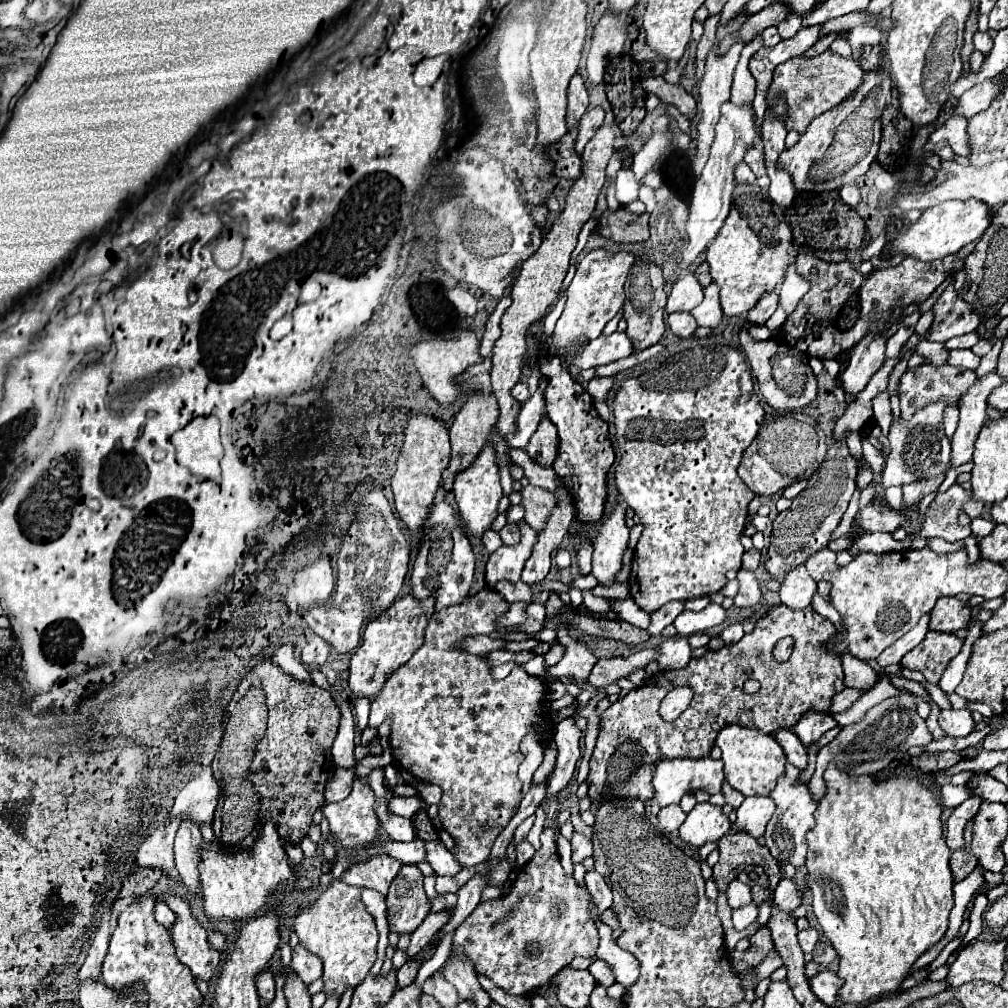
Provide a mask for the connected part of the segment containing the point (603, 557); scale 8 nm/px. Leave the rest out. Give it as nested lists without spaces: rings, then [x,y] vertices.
[[[618,503],[610,515],[602,521],[602,527],[594,539],[592,555],[592,575],[602,585],[612,585],[614,575],[622,567],[622,553],[628,547],[628,527],[626,527],[626,507]]]

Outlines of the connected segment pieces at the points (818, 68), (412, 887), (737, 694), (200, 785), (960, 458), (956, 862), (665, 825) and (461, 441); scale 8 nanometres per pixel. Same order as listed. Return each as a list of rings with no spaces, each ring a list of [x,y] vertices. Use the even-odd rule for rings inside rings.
[[[830,49],[812,59],[794,57],[786,63],[778,65],[778,69],[774,71],[772,83],[768,87],[767,106],[770,107],[775,98],[782,97],[788,107],[788,119],[792,119],[786,123],[788,131],[804,133],[814,117],[830,111],[832,107],[840,105],[842,101],[850,99],[854,95],[854,91],[858,89],[858,85],[862,85],[862,77],[864,77],[864,71],[860,69],[860,65],[856,61],[842,59],[842,57],[834,55]]]
[[[404,865],[390,885],[386,905],[390,929],[412,933],[428,915],[430,903],[424,891],[424,875],[416,865]]]
[[[778,605],[766,617],[762,617],[756,623],[752,633],[746,633],[738,643],[724,645],[718,651],[706,651],[702,657],[692,659],[684,669],[660,671],[652,679],[648,679],[642,687],[632,689],[626,697],[612,703],[602,713],[602,729],[600,729],[598,743],[596,743],[596,749],[594,749],[592,759],[590,759],[590,775],[588,775],[590,791],[588,793],[594,801],[594,805],[598,807],[598,803],[604,797],[610,799],[610,793],[614,797],[626,797],[626,799],[638,797],[642,801],[650,801],[654,797],[652,769],[654,769],[656,761],[660,761],[660,757],[648,757],[650,747],[652,749],[658,747],[658,753],[662,755],[662,759],[672,759],[672,757],[700,759],[700,757],[710,755],[716,733],[722,729],[722,725],[738,723],[742,727],[756,727],[756,729],[772,735],[778,727],[792,729],[796,725],[796,721],[806,711],[828,713],[832,695],[844,689],[844,673],[842,673],[840,657],[836,657],[836,653],[830,653],[826,647],[822,647],[824,643],[832,641],[832,637],[836,637],[836,627],[828,619],[818,615],[812,607],[790,609],[786,605]],[[782,637],[792,637],[794,639],[792,657],[784,663],[780,663],[772,657],[772,649],[774,649],[776,641],[782,639]],[[748,679],[760,681],[760,691],[758,693],[748,695],[748,693],[742,691],[742,687]],[[674,687],[690,687],[694,691],[694,697],[692,697],[690,707],[684,711],[684,715],[680,715],[672,723],[666,723],[666,721],[660,719],[658,707],[660,707],[660,701],[666,697],[666,693],[672,691]]]
[[[206,769],[202,775],[190,779],[190,783],[180,791],[166,815],[178,815],[182,819],[189,817],[197,825],[210,824],[214,819],[220,793],[220,781],[212,775],[212,769]]]
[[[996,371],[988,373],[986,377],[980,377],[960,399],[960,423],[956,433],[952,435],[952,467],[958,467],[962,463],[972,461],[974,453],[974,441],[978,439],[978,433],[986,421],[986,399],[990,391],[998,385],[1002,385],[1002,377],[998,377]]]
[[[972,823],[966,827],[964,831],[964,839],[966,839],[966,853],[964,851],[954,851],[952,859],[950,859],[950,869],[954,875],[954,881],[962,881],[964,877],[968,877],[974,867],[978,865],[978,859],[970,853],[970,841],[972,841]]]
[[[668,805],[658,811],[658,821],[664,831],[676,831],[684,823],[684,819],[686,813],[680,809],[680,805]]]
[[[472,393],[450,425],[450,465],[456,475],[464,471],[488,443],[492,429],[498,421],[498,405],[494,395]]]

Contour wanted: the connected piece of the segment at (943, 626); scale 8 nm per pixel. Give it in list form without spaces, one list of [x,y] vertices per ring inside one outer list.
[[[942,597],[930,611],[930,629],[954,633],[970,621],[972,607],[956,597]]]

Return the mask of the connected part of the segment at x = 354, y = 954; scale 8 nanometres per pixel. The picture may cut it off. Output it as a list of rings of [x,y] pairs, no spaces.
[[[336,879],[314,903],[296,915],[294,931],[300,937],[300,943],[324,963],[322,979],[326,983],[326,993],[342,995],[346,987],[356,987],[364,981],[376,961],[378,931],[374,919],[366,913],[366,907],[360,901],[360,893],[360,887],[350,887],[342,879]]]

